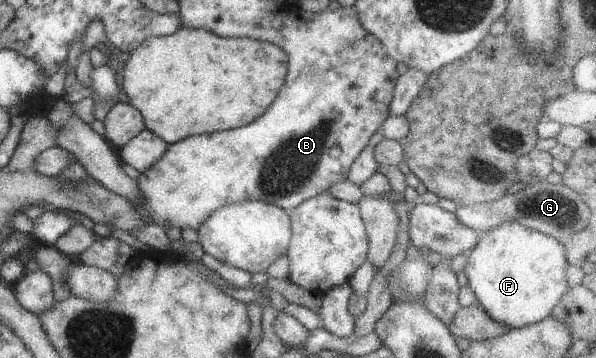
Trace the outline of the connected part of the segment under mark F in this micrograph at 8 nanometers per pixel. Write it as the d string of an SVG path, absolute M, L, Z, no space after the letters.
M503 222L497 227L482 232L479 241L467 254L468 260L463 272L467 278L467 286L476 297L477 305L493 321L507 328L523 328L549 316L553 306L568 288L564 273L569 261L564 252L564 244L550 235L527 229L517 222Z

